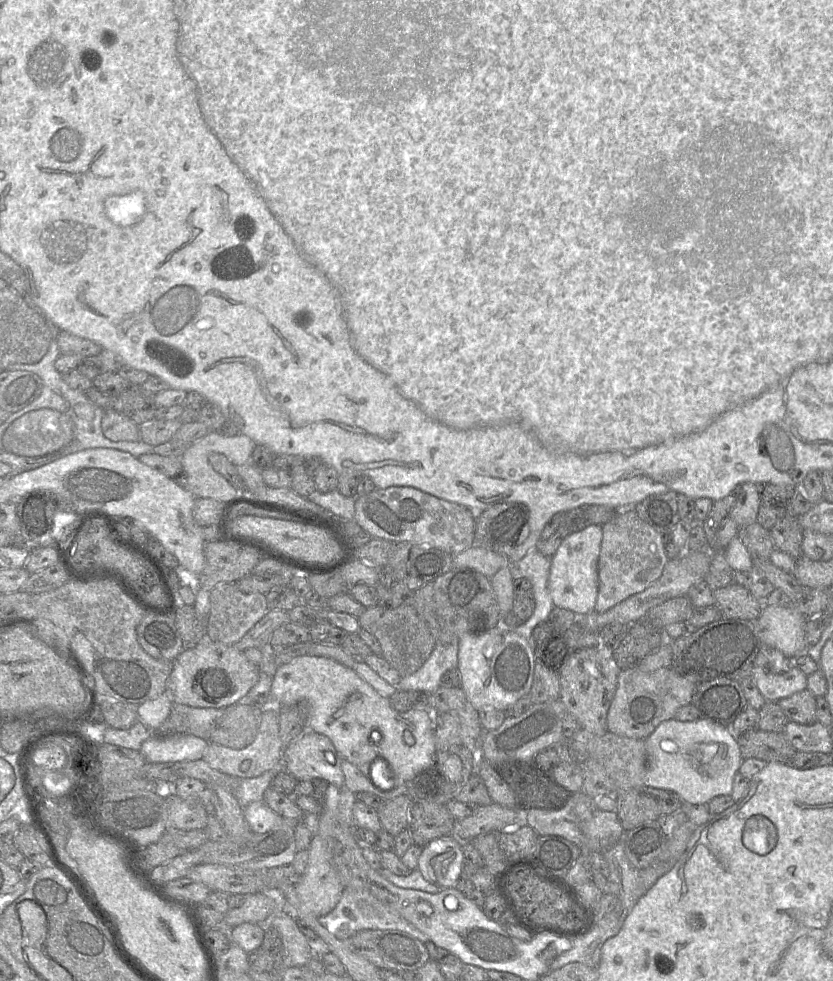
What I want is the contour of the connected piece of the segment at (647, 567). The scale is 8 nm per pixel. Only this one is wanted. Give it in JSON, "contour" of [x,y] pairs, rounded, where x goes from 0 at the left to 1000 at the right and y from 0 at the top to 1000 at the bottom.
{"contour":[[[761,518],[741,520],[739,526],[723,536],[723,544],[715,624],[726,624],[752,610],[774,601],[794,587],[802,573],[796,554],[797,545],[773,532]]]}

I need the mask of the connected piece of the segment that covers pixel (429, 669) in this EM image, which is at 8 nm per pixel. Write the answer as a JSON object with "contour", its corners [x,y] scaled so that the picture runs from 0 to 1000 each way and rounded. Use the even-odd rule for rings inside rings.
{"contour":[[[550,655],[522,659],[511,675],[497,686],[485,689],[475,699],[477,703],[507,704],[519,707],[528,698],[532,687],[550,677]]]}

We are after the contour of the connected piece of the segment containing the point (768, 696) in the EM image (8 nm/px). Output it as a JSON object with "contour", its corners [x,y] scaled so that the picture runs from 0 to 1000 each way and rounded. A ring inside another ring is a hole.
{"contour":[[[952,674],[951,679],[944,685],[935,687],[923,686],[916,682],[906,681],[905,679],[902,690],[918,712],[920,716],[934,716],[938,713],[945,712],[954,706],[969,702],[969,689],[959,681],[952,679]]]}

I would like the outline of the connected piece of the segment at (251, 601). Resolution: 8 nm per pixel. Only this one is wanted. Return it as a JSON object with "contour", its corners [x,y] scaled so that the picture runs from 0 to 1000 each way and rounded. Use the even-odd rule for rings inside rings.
{"contour":[[[262,594],[251,602],[252,626],[247,647],[257,654],[280,657],[311,634],[322,624],[319,608],[312,604],[292,604],[281,594]]]}

